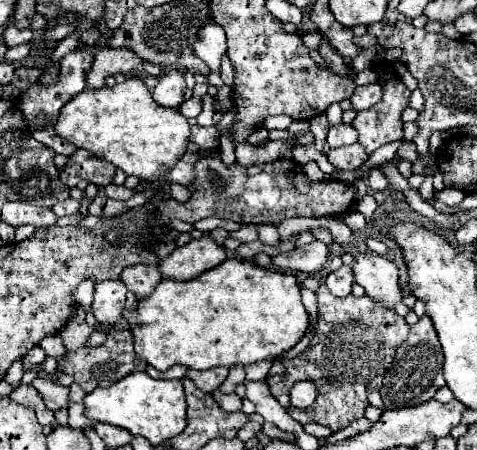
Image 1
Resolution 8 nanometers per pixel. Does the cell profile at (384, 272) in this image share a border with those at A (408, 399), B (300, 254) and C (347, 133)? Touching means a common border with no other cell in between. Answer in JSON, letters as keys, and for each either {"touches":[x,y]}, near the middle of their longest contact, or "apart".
{"A":"apart","B":"apart","C":"apart"}

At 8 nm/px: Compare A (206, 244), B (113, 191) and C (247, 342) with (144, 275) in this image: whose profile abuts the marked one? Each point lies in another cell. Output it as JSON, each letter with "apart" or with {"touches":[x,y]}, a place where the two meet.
{"A":{"touches":[159,270]},"B":"apart","C":{"touches":[151,291]}}

